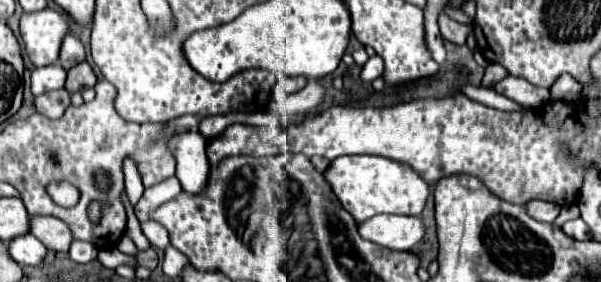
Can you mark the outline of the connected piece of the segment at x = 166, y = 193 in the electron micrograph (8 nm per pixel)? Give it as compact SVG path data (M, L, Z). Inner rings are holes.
M169 178L165 182L147 188L135 206L135 216L139 218L139 222L149 222L149 214L157 210L157 206L173 200L179 192L181 192L181 184L177 182L177 178Z

